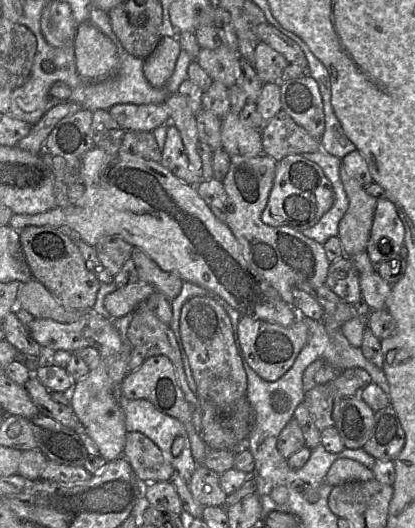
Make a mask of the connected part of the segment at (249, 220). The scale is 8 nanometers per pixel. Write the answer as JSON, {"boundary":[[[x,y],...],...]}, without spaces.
{"boundary":[[[264,153],[230,159],[230,167],[223,180],[227,193],[225,224],[239,242],[246,261],[278,291],[283,301],[293,306],[292,289],[296,284],[309,281],[315,285],[326,285],[331,262],[321,243],[289,226],[272,227],[262,222],[261,214],[273,186],[277,161]]]}

